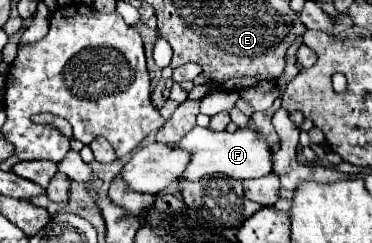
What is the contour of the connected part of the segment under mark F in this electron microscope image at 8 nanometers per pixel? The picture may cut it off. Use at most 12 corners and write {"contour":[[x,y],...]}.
{"contour":[[196,126],[176,146],[190,154],[180,176],[198,182],[272,172],[272,150],[250,128]]}

